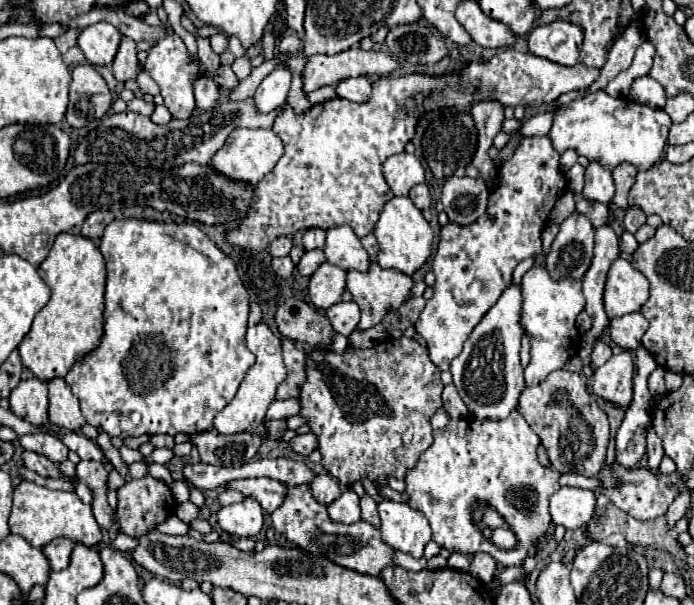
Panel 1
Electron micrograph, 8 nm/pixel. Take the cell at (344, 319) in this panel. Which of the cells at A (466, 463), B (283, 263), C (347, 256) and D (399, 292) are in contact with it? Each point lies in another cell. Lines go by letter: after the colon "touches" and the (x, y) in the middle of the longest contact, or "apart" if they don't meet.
A: apart
B: apart
C: apart
D: touches (359, 312)

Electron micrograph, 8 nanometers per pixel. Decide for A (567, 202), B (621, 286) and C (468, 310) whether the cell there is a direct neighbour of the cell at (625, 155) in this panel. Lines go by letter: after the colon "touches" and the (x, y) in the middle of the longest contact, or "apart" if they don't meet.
A: apart
B: apart
C: touches (553, 145)

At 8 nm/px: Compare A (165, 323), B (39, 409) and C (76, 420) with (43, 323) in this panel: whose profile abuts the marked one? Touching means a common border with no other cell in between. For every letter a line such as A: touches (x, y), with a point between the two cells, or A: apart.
A: touches (102, 310)
B: touches (39, 379)
C: touches (54, 377)

